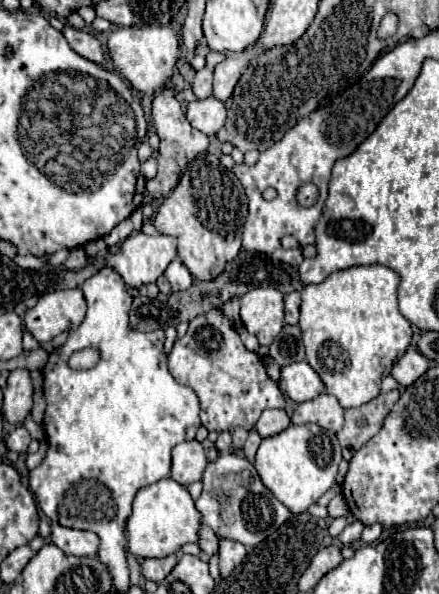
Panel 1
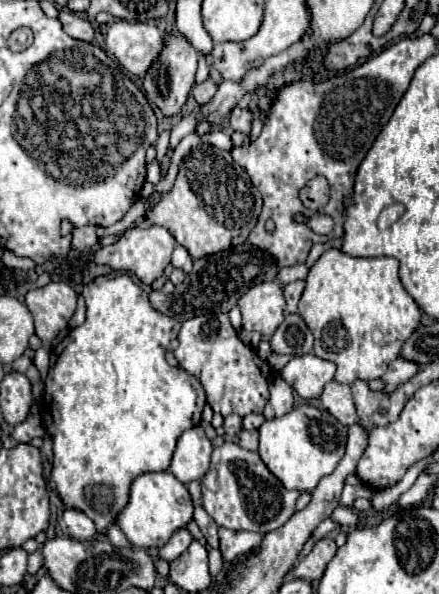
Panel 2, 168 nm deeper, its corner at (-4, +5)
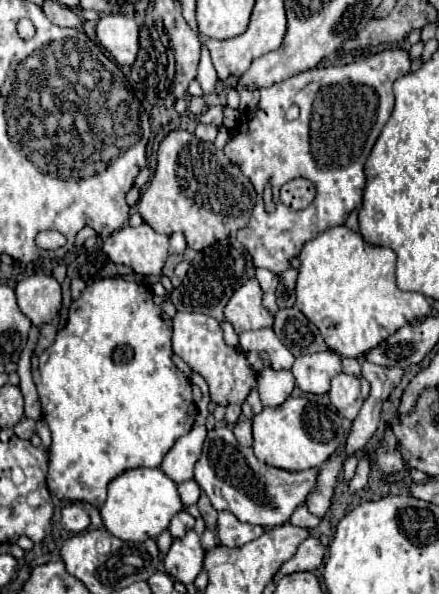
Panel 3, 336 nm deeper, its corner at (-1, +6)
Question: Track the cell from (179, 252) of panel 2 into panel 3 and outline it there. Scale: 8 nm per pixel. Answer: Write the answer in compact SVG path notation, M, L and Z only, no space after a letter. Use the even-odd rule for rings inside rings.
M171 234L169 238L169 254L183 254L187 248L187 242L183 238L183 234Z

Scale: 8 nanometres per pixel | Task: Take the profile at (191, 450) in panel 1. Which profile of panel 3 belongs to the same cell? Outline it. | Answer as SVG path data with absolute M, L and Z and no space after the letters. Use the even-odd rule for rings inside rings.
M193 426L187 434L183 434L175 446L167 452L167 456L161 462L161 470L173 480L173 482L185 482L193 478L193 468L201 456L203 440L205 440L205 426Z

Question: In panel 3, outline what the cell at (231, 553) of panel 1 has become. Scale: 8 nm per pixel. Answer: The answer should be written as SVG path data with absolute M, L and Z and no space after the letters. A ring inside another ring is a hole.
M219 512L219 526L217 526L219 544L223 544L227 548L241 548L247 542L259 538L261 534L263 534L263 528L261 526L243 524L233 514Z

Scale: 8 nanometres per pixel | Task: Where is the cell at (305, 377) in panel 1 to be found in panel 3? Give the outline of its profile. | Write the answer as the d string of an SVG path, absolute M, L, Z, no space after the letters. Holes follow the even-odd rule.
M325 350L319 354L305 354L295 360L291 372L301 392L327 394L331 378L341 372L341 360L331 350Z

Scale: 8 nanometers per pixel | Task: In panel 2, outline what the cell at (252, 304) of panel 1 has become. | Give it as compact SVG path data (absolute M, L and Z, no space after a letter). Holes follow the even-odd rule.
M266 281L254 285L238 301L242 311L242 327L246 331L258 331L264 337L272 337L284 319L284 295L278 281Z

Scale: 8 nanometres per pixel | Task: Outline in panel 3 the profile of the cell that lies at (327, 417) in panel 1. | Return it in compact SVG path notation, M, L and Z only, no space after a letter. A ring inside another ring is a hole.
M337 374L331 380L331 390L329 390L329 398L331 404L337 408L337 412L347 418L353 420L363 404L363 396L361 396L361 388L359 388L359 378L349 376L349 374Z

